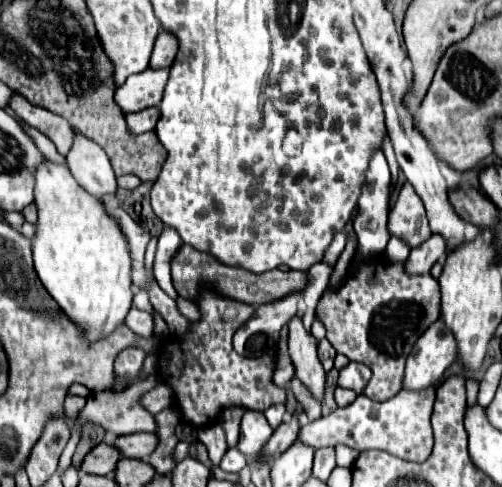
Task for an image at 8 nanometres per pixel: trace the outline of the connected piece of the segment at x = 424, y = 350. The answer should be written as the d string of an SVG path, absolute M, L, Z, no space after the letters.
M439 318L415 342L415 348L407 358L403 388L419 390L439 382L439 378L443 378L443 372L451 366L455 358L457 358L455 336Z

